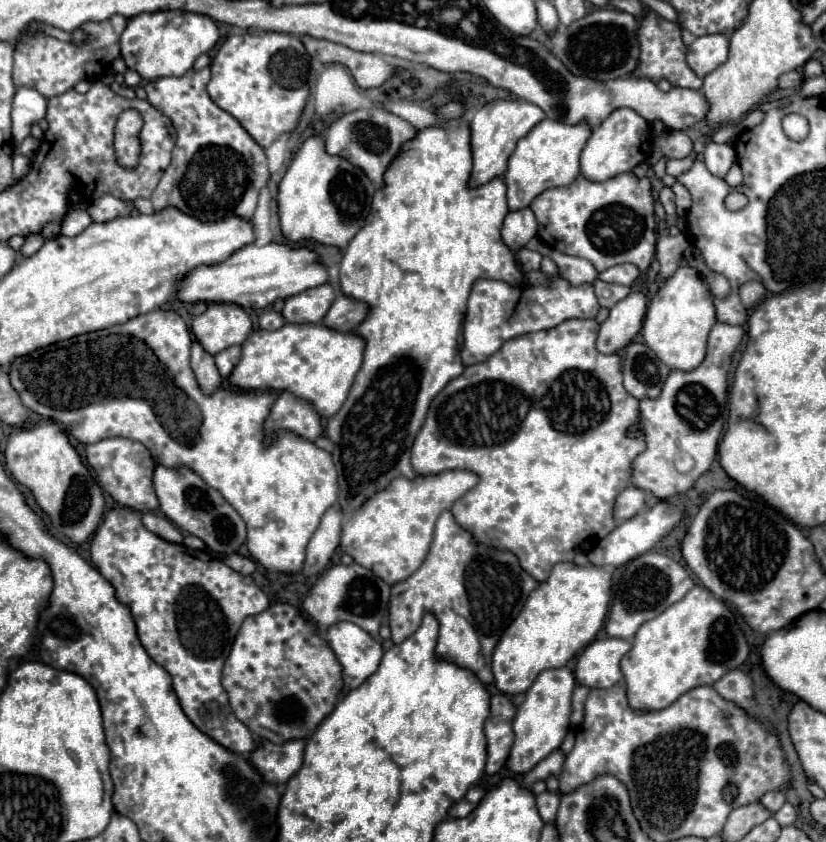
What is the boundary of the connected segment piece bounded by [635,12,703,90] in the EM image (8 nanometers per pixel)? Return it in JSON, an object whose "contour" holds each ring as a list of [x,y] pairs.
{"contour":[[[647,12],[641,20],[639,28],[639,42],[641,42],[641,56],[639,56],[639,70],[635,70],[637,76],[647,76],[653,82],[659,82],[661,78],[667,78],[673,86],[679,88],[701,88],[701,80],[695,76],[695,72],[685,62],[685,44],[681,40],[681,28],[675,22],[669,22],[655,12]]]}

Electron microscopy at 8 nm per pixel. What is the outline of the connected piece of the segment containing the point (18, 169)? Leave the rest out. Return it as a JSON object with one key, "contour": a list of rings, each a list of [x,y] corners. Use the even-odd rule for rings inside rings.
{"contour":[[[22,155],[13,156],[13,178],[15,181],[25,177],[31,168],[31,160]]]}

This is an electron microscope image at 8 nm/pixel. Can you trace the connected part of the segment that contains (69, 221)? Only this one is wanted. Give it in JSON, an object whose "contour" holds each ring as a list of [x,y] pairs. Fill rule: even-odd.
{"contour":[[[69,212],[63,220],[63,228],[61,228],[61,234],[63,236],[77,236],[81,234],[89,224],[91,224],[91,216],[89,212]]]}

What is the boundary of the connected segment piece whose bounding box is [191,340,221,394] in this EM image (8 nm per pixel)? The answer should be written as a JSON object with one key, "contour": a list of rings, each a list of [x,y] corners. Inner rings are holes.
{"contour":[[[197,340],[191,346],[191,368],[205,394],[211,394],[221,384],[221,376],[217,372],[213,356],[209,352],[205,352]]]}

